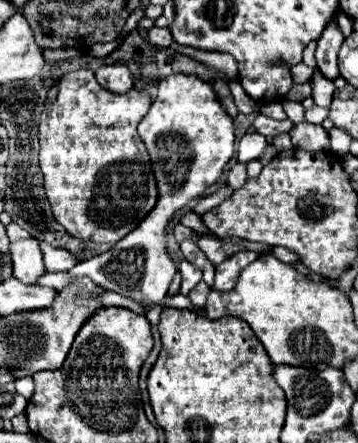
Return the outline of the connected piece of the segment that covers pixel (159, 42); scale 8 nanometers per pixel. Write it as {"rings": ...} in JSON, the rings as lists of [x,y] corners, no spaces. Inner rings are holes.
{"rings":[[[151,27],[149,29],[149,39],[155,47],[159,49],[169,49],[173,45],[173,37],[169,33],[169,29],[161,29],[161,27]]]}

